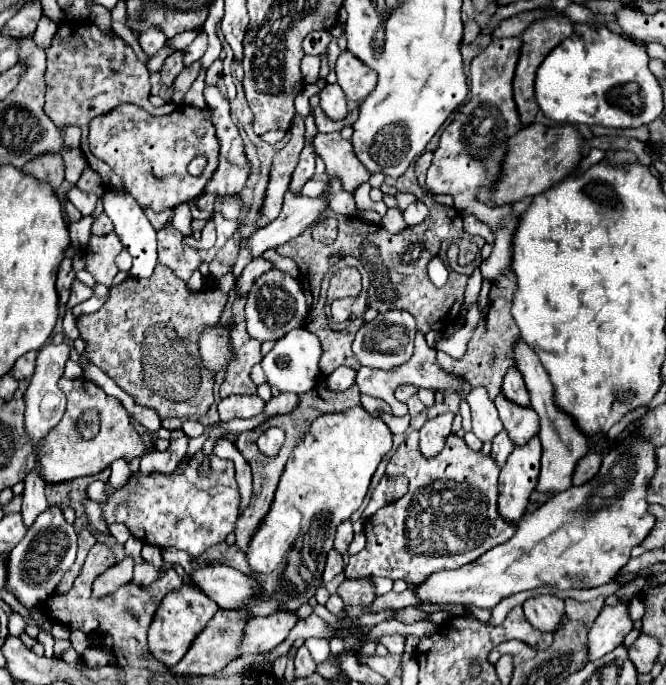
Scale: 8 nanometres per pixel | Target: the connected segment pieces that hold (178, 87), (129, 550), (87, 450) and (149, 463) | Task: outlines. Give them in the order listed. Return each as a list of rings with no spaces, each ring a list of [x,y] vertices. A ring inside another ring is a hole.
[[[196,61],[196,63],[192,63],[190,67],[186,67],[184,71],[182,71],[182,75],[178,75],[176,77],[176,83],[172,85],[172,89],[174,89],[174,93],[172,93],[172,101],[178,105],[178,103],[182,103],[182,97],[184,97],[184,93],[190,89],[190,85],[194,83],[194,79],[198,77],[198,73],[200,73],[200,61]]]
[[[131,536],[128,541],[124,544],[124,550],[126,556],[131,556],[134,559],[135,564],[140,564],[144,561],[141,555],[143,542],[140,539],[136,539]]]
[[[62,377],[60,389],[68,397],[66,413],[64,413],[62,421],[44,437],[44,443],[40,447],[40,465],[44,469],[46,481],[60,483],[60,481],[76,479],[82,475],[94,475],[94,473],[102,471],[104,467],[108,467],[114,459],[118,459],[118,457],[124,457],[124,459],[142,457],[146,453],[146,449],[150,449],[154,445],[156,435],[138,433],[128,423],[128,415],[124,415],[124,405],[118,399],[106,395],[96,383],[92,383],[84,377],[80,377],[80,379]],[[92,407],[100,415],[100,431],[96,437],[84,439],[80,435],[80,429],[76,423],[80,423],[80,417],[84,415],[84,411],[90,411]]]
[[[178,437],[170,441],[170,447],[166,451],[156,451],[152,455],[144,455],[140,461],[142,473],[172,473],[178,463],[184,459],[184,453],[188,453],[188,437]]]

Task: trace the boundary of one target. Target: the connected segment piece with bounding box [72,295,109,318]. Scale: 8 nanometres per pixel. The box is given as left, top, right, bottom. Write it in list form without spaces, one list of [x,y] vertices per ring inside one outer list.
[[[93,295],[90,299],[76,305],[72,308],[72,312],[74,316],[77,318],[83,314],[90,314],[96,312],[104,303],[108,300],[108,296],[104,297],[104,299],[100,299]]]

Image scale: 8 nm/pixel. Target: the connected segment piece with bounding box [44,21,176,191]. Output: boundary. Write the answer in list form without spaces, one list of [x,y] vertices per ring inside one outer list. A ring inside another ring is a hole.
[[[64,21],[58,33],[52,39],[52,47],[46,51],[46,115],[54,121],[56,127],[64,129],[76,125],[82,129],[82,151],[86,155],[88,165],[102,177],[106,189],[124,191],[122,179],[96,155],[92,155],[88,145],[88,125],[94,117],[110,113],[114,107],[122,103],[134,103],[146,107],[150,115],[164,115],[176,109],[174,103],[166,103],[164,107],[152,107],[150,97],[150,71],[148,67],[136,59],[132,47],[120,37],[110,39],[102,31],[98,31],[88,21]]]

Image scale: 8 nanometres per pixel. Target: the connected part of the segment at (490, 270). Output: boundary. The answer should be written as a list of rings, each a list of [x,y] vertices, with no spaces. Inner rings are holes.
[[[520,37],[492,39],[492,43],[478,57],[472,59],[470,99],[458,107],[454,119],[442,131],[440,147],[434,153],[426,177],[426,187],[432,195],[450,195],[454,199],[454,209],[460,215],[474,215],[492,229],[494,233],[492,255],[480,265],[484,279],[488,281],[496,281],[506,271],[512,271],[512,241],[520,221],[520,217],[512,213],[510,203],[490,207],[476,199],[476,195],[482,189],[494,187],[498,175],[502,173],[502,161],[506,157],[508,139],[524,127],[512,95],[512,79],[520,43],[522,43]]]

